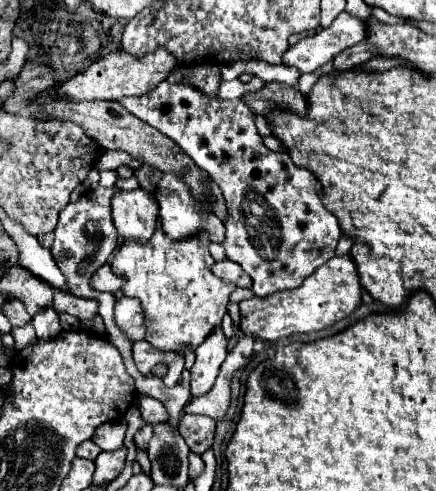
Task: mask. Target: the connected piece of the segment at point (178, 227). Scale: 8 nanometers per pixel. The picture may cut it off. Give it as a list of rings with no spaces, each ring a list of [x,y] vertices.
[[[164,175],[156,189],[154,189],[154,197],[158,199],[158,205],[160,205],[160,219],[162,219],[162,227],[164,231],[170,235],[170,237],[188,237],[188,235],[194,235],[194,233],[200,233],[200,229],[206,229],[210,233],[210,241],[212,243],[218,243],[222,245],[224,239],[226,239],[226,229],[224,229],[224,223],[214,215],[214,213],[208,213],[206,209],[202,209],[202,205],[198,201],[192,199],[190,195],[190,189],[178,181],[176,177],[172,175]]]

